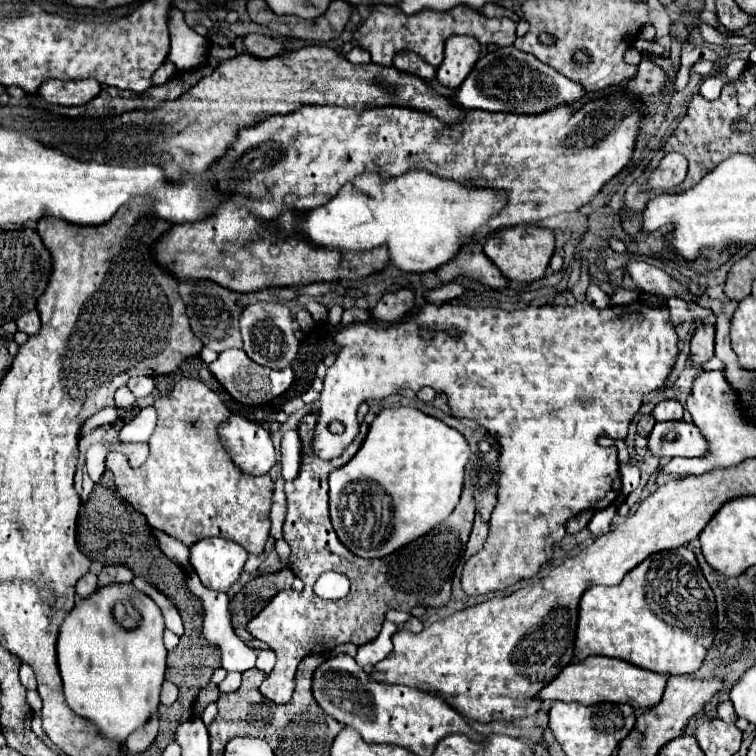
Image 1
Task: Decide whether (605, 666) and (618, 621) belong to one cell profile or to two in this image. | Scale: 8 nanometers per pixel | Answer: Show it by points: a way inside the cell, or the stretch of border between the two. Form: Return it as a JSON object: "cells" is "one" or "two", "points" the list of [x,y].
{"cells":"two","points":[[575,661],[581,662],[592,656],[605,656],[623,659],[627,663],[637,665],[637,667],[643,667],[643,669],[660,673]]}

